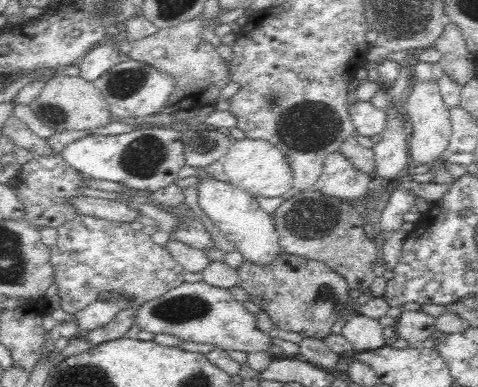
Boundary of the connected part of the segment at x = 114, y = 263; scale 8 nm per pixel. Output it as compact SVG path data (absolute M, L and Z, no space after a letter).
M78 214L71 223L65 223L58 229L58 238L55 245L50 247L50 262L54 265L54 282L59 288L58 294L61 298L59 307L66 313L67 317L63 321L58 321L50 330L50 336L46 341L46 349L53 349L55 341L59 337L74 337L80 335L76 315L111 291L123 293L125 296L132 297L136 305L143 301L155 299L159 295L167 293L175 286L181 285L186 271L179 265L165 247L153 242L151 236L142 231L133 231L129 224L115 223L105 219L99 219L91 215Z

